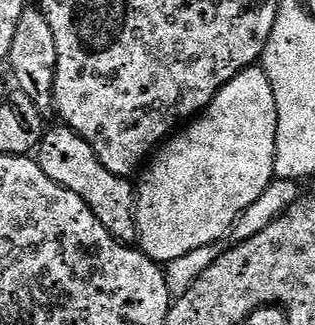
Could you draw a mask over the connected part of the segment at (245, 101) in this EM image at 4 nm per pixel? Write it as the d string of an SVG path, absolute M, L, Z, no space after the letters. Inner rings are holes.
M263 68L246 69L225 83L207 108L186 127L180 128L142 170L143 178L137 181L135 203L135 218L139 223L138 248L151 260L166 263L189 255L189 251L197 251L197 247L224 240L249 203L257 203L257 199L261 199L264 191L276 180L278 122L277 99Z

